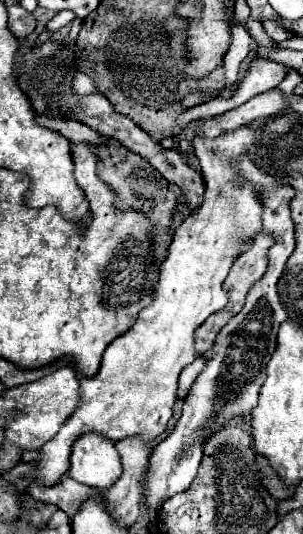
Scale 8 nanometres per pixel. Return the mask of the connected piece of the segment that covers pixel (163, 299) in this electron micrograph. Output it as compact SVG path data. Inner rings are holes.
M240 127L232 133L224 133L216 139L202 139L194 137L192 145L196 151L196 157L202 167L202 175L206 181L206 193L202 205L190 213L184 223L174 229L174 239L168 249L168 257L162 263L160 269L160 281L158 289L154 295L154 301L144 307L138 313L136 323L128 329L128 333L122 333L116 337L104 351L100 371L94 377L84 377L80 375L80 403L76 411L66 419L66 423L60 427L60 431L44 443L38 453L40 459L34 461L36 471L30 475L34 481L40 481L42 487L56 485L62 475L68 473L70 469L70 453L74 441L80 437L80 433L100 433L110 441L120 441L124 437L134 437L140 435L144 441L154 441L164 429L168 419L172 417L172 405L176 399L176 389L178 389L178 375L180 371L190 365L196 359L194 351L194 331L216 311L224 309L228 303L228 293L224 293L222 283L234 263L234 259L240 255L240 251L248 245L248 241L262 231L262 205L258 201L258 195L254 193L252 185L244 181L240 171L236 169L236 161L242 153L248 153L250 157L256 155L256 145L262 135L262 129L250 129L250 127ZM234 177L238 177L240 185L234 185Z

